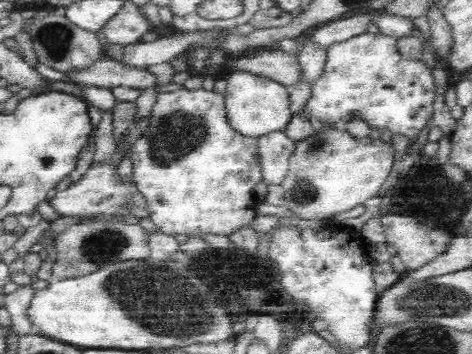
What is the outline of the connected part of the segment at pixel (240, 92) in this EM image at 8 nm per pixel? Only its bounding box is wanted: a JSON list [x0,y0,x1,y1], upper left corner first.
[222,73,293,138]

